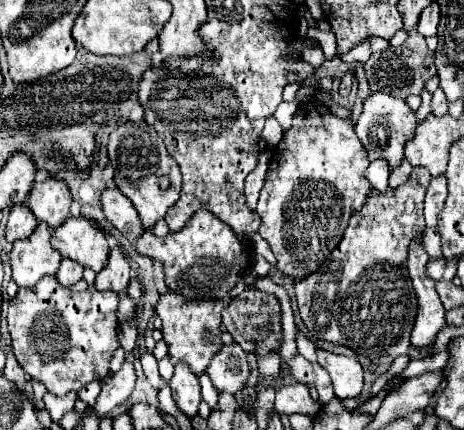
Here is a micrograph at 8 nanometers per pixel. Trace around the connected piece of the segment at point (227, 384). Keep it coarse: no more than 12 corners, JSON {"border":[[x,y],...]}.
{"border":[[238,344],[224,346],[206,374],[218,394],[246,386],[250,364]]}

